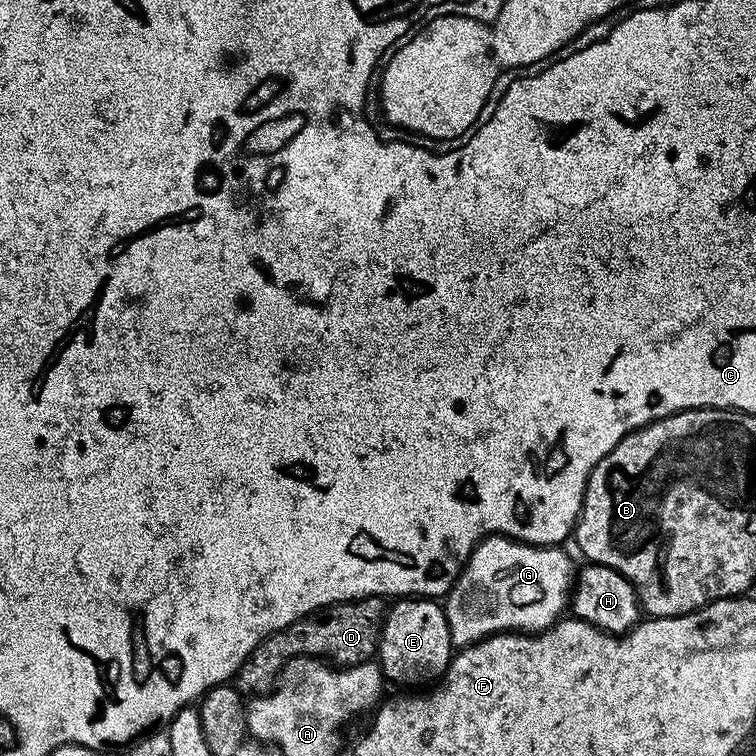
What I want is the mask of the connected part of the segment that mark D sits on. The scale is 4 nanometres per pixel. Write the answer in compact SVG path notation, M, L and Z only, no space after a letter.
M363 596L360 600L345 600L343 604L330 604L326 608L320 608L317 612L311 612L301 620L294 621L289 628L283 632L275 632L273 636L267 636L248 655L248 661L242 665L240 671L234 677L235 687L244 694L267 694L272 691L281 675L282 669L293 656L311 656L325 662L331 662L336 666L347 666L350 664L367 664L377 655L380 647L380 632L384 628L386 608L381 597Z

